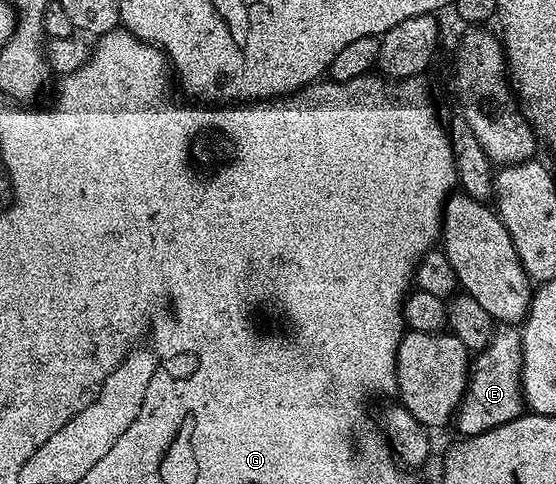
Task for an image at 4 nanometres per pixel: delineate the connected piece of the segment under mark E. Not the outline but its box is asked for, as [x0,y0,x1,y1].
[455,327,526,437]

